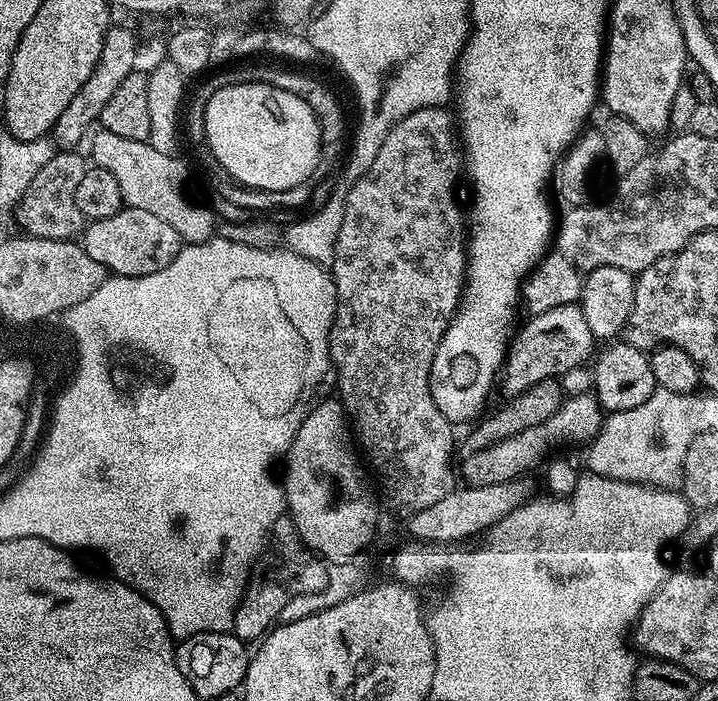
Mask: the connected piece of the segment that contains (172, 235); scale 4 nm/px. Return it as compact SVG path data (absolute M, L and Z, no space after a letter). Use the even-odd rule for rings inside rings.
M123 207L110 218L93 220L83 229L82 247L94 262L98 262L109 273L117 276L145 276L154 274L166 266L179 254L182 241L178 230L173 230L167 222L147 210Z

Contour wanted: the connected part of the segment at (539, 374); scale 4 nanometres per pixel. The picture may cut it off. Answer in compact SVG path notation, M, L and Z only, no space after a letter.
M579 303L563 304L554 306L545 312L537 312L524 325L519 325L518 331L511 337L508 351L504 357L502 371L498 377L499 391L504 391L505 397L518 396L532 386L537 386L540 382L563 378L567 372L572 372L575 368L580 368L584 363L587 365L593 359L594 349L598 341L590 334L590 325L586 323L586 314L582 314Z

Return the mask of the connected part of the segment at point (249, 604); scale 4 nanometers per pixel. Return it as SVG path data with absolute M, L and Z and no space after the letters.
M287 514L279 516L272 527L266 551L248 577L244 597L240 599L240 605L234 614L232 632L245 642L256 642L267 636L277 626L282 610L292 598L314 594L327 586L328 567L321 557L304 544L292 517Z

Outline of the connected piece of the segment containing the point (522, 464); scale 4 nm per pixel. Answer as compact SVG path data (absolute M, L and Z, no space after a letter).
M580 392L577 396L570 395L560 405L554 415L547 418L536 428L530 428L517 432L513 437L506 438L488 449L478 450L472 457L463 459L464 480L468 486L494 486L498 482L515 480L523 477L523 472L528 472L544 456L544 451L551 444L559 440L573 440L574 443L591 442L600 432L601 424L605 421L605 413L602 411L595 395Z

